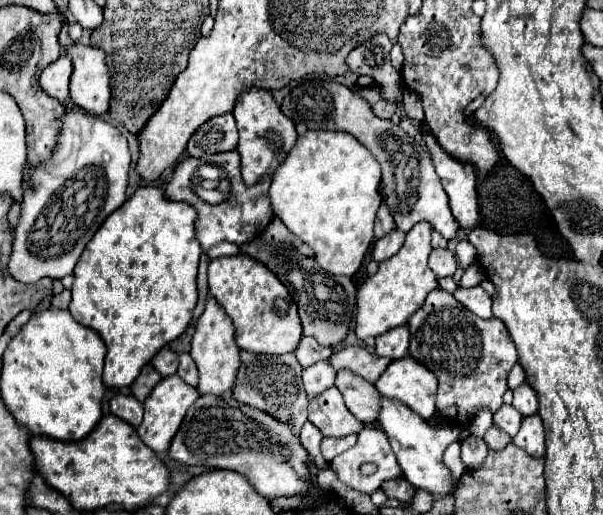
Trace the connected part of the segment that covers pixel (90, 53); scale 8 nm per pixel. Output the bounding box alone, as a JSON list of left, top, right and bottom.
[67,45,111,115]

